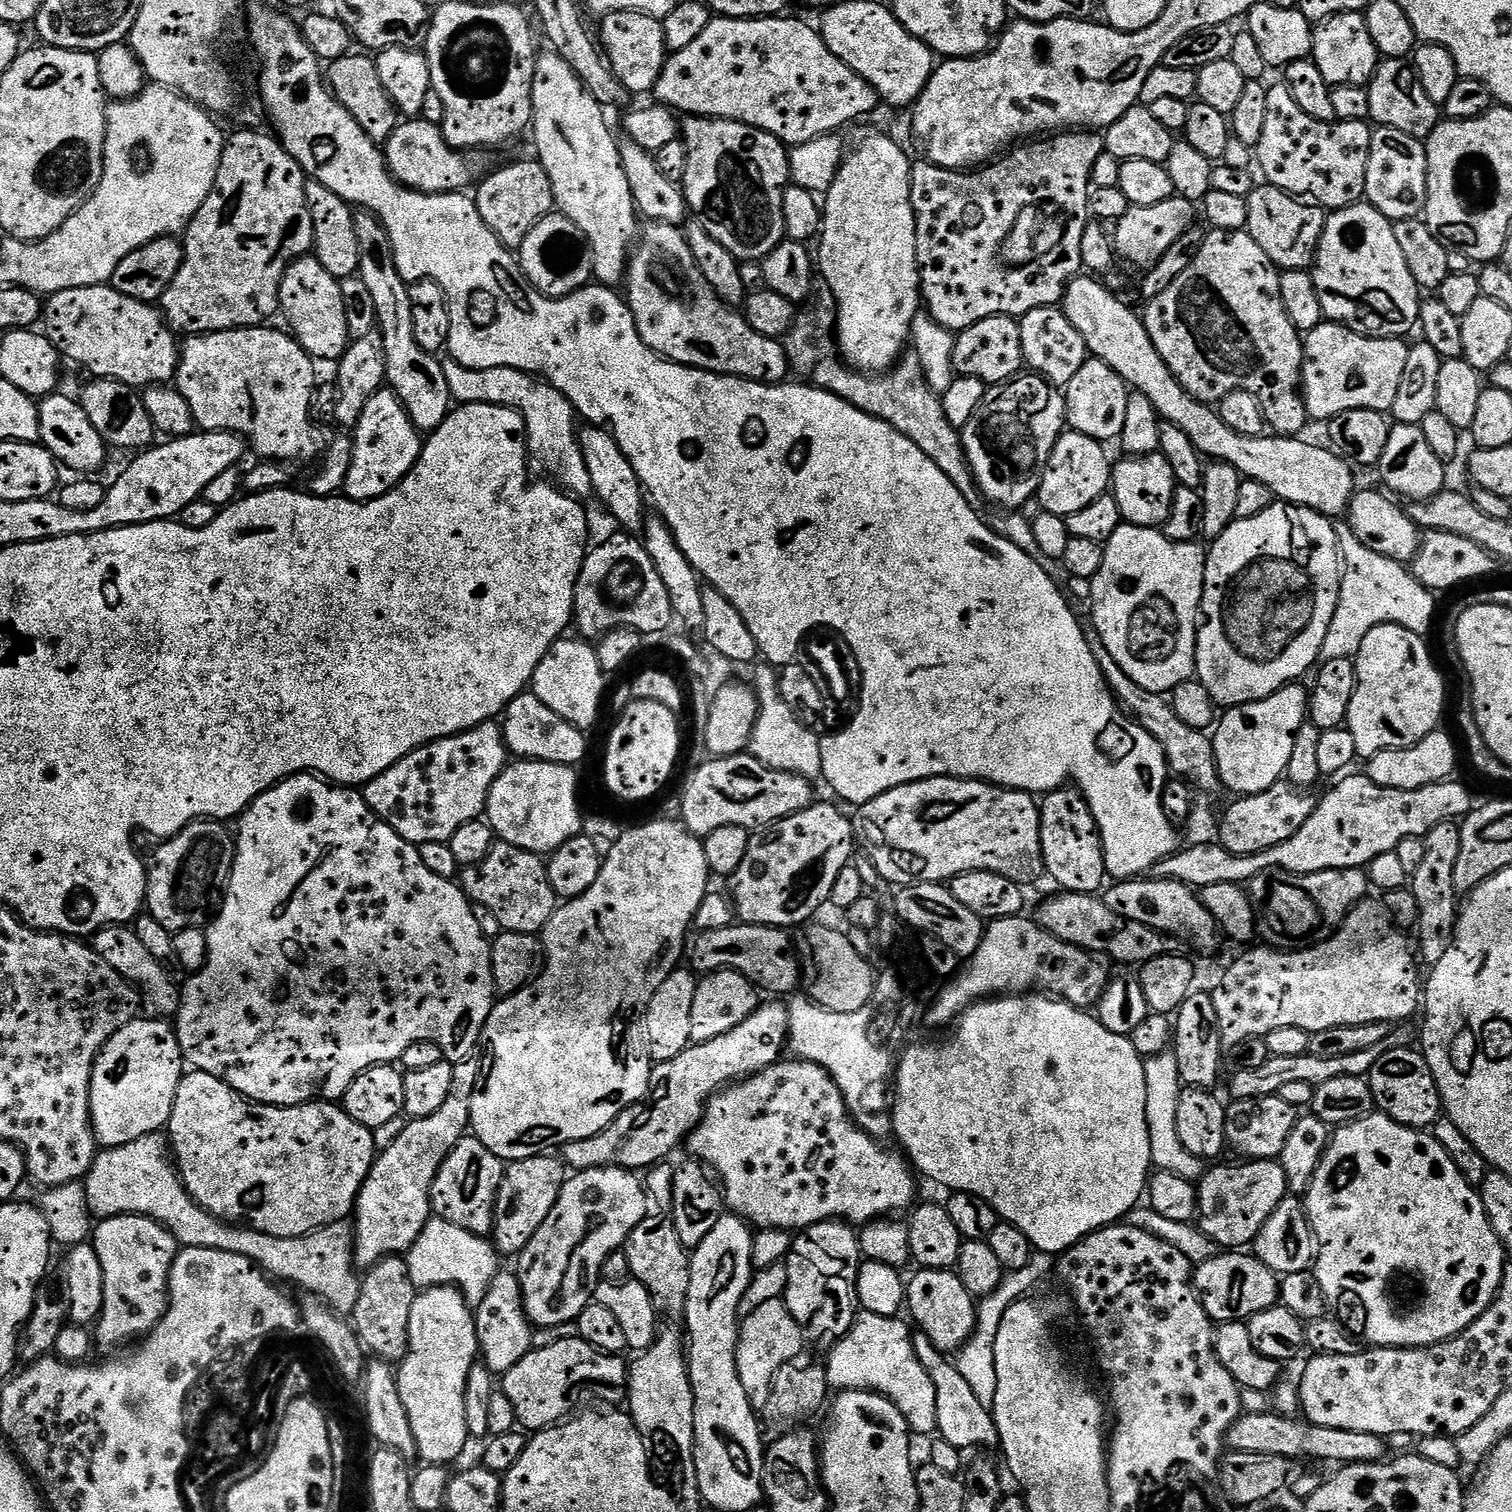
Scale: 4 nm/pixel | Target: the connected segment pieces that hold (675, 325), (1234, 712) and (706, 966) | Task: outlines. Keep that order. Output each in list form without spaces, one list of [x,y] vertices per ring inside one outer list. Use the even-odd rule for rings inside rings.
[[[663,222],[643,225],[628,261],[627,284],[626,299],[636,319],[638,334],[656,355],[676,364],[685,364],[688,368],[701,368],[719,376],[737,376],[759,384],[783,384],[789,379],[788,355],[783,343],[758,334],[758,330],[751,328],[739,311],[733,310],[722,302],[722,298],[718,298],[718,294],[714,294],[702,270],[698,270],[687,235],[677,225]]]
[[[1297,682],[1287,684],[1282,690],[1270,694],[1258,701],[1250,701],[1236,707],[1229,707],[1219,717],[1211,737],[1214,746],[1214,758],[1218,766],[1220,783],[1225,789],[1236,792],[1240,796],[1253,796],[1262,790],[1270,790],[1270,786],[1281,783],[1282,777],[1287,773],[1290,754],[1294,751],[1294,738],[1308,716],[1308,698],[1310,695],[1307,687]]]
[[[734,922],[729,928],[700,932],[693,944],[691,941],[686,956],[687,959],[688,956],[692,959],[691,967],[697,973],[707,974],[719,972],[721,968],[729,968],[732,972],[745,976],[757,989],[784,998],[795,993],[800,984],[800,960],[796,957],[792,940],[788,936],[791,935],[782,928]]]

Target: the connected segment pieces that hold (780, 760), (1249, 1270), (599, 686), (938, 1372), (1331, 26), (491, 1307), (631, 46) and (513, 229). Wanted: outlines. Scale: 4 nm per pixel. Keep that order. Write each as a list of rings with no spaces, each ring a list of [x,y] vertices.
[[[760,662],[751,669],[751,672],[750,684],[756,693],[756,701],[760,709],[754,722],[750,754],[768,768],[805,776],[813,782],[819,781],[824,775],[820,749],[821,737],[815,736],[812,733],[815,731],[805,724],[794,710],[790,710],[790,706],[786,706],[786,698],[782,698],[780,689],[780,677],[773,665]]]
[[[1228,1250],[1195,1265],[1194,1287],[1206,1314],[1213,1322],[1247,1321],[1248,1317],[1262,1310],[1277,1307],[1280,1299],[1277,1273],[1271,1272],[1255,1255],[1240,1250]]]
[[[583,638],[568,639],[554,641],[542,662],[538,662],[538,670],[534,670],[530,690],[539,700],[546,702],[546,706],[550,706],[554,714],[566,718],[566,722],[591,730],[600,716],[606,674],[598,662],[595,647],[589,641]]]
[[[917,1331],[913,1335],[914,1352],[918,1354],[918,1362],[930,1374],[930,1382],[934,1382],[934,1394],[938,1402],[938,1429],[939,1439],[950,1442],[950,1446],[967,1450],[967,1448],[993,1448],[1000,1442],[1000,1435],[996,1429],[996,1423],[992,1417],[989,1405],[978,1402],[978,1397],[974,1395],[974,1389],[970,1382],[962,1378],[962,1370],[945,1353],[930,1342],[930,1338],[922,1331]]]
[[[1343,12],[1329,20],[1317,23],[1312,33],[1310,59],[1322,70],[1322,78],[1333,86],[1367,86],[1382,59],[1380,51],[1370,38],[1364,21],[1364,12]]]
[[[515,1271],[497,1272],[494,1282],[490,1282],[490,1290],[486,1290],[486,1298],[475,1305],[474,1315],[480,1347],[478,1356],[493,1374],[503,1374],[514,1370],[514,1366],[518,1366],[518,1362],[522,1362],[522,1358],[526,1358],[526,1354],[532,1351],[534,1325],[524,1309],[520,1278]]]
[[[610,12],[601,20],[598,40],[612,72],[633,94],[651,93],[670,55],[663,23],[645,12]]]
[[[531,159],[508,164],[505,168],[498,169],[493,176],[485,175],[474,192],[478,214],[482,214],[486,226],[490,226],[492,233],[513,250],[519,250],[522,242],[526,242],[526,234],[530,234],[538,222],[553,215],[556,208],[554,190],[550,186],[546,170],[540,165],[539,159]]]

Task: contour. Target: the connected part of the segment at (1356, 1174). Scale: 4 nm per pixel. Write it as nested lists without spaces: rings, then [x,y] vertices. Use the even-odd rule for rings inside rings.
[[[1373,1114],[1353,1124],[1339,1125],[1333,1131],[1326,1154],[1310,1182],[1302,1203],[1308,1211],[1308,1220],[1316,1234],[1318,1251],[1314,1271],[1324,1299],[1330,1305],[1331,1311],[1333,1308],[1335,1318],[1347,1325],[1349,1333],[1356,1338],[1365,1336],[1369,1340],[1369,1345],[1377,1348],[1425,1348],[1449,1340],[1469,1328],[1491,1306],[1493,1298],[1496,1297],[1506,1267],[1504,1245],[1500,1243],[1488,1220],[1484,1199],[1481,1198],[1479,1191],[1473,1184],[1466,1182],[1466,1178],[1462,1178],[1458,1166],[1454,1166],[1450,1154],[1442,1150],[1431,1131],[1407,1128],[1383,1114]]]

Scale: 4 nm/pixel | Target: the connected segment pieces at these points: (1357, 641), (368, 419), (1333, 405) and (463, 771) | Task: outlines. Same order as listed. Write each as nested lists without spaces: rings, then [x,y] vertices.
[[[1340,518],[1335,521],[1336,538],[1340,545],[1340,559],[1342,571],[1340,574],[1340,593],[1338,606],[1334,610],[1334,618],[1330,622],[1330,630],[1326,630],[1326,642],[1322,642],[1320,660],[1333,660],[1334,658],[1352,658],[1362,646],[1362,638],[1374,630],[1374,626],[1383,624],[1397,624],[1414,634],[1427,637],[1432,628],[1432,619],[1436,616],[1437,597],[1418,578],[1414,578],[1411,571],[1401,561],[1391,560],[1382,554],[1374,554],[1370,546],[1362,546],[1358,538],[1352,533],[1352,527],[1347,519]]]
[[[387,386],[366,402],[351,439],[353,458],[342,492],[347,499],[361,502],[384,496],[392,488],[397,488],[416,465],[422,447],[422,433],[414,426],[404,403]]]
[[[1325,322],[1307,333],[1303,342],[1304,401],[1313,421],[1327,422],[1346,410],[1359,408],[1391,413],[1402,374],[1406,374],[1409,345],[1403,339],[1363,336],[1343,324]]]
[[[496,722],[479,724],[456,736],[447,736],[414,750],[406,758],[390,766],[390,770],[363,785],[362,795],[374,815],[382,818],[382,822],[391,826],[406,842],[417,846],[426,842],[446,844],[454,838],[458,826],[466,826],[466,822],[479,820],[485,815],[490,790],[509,760],[510,753],[504,745],[503,727]]]

